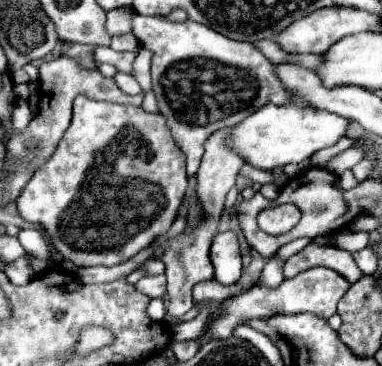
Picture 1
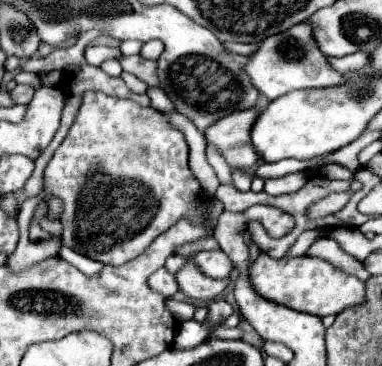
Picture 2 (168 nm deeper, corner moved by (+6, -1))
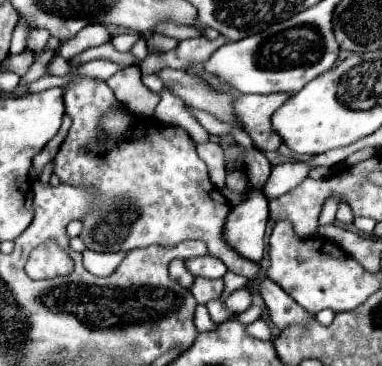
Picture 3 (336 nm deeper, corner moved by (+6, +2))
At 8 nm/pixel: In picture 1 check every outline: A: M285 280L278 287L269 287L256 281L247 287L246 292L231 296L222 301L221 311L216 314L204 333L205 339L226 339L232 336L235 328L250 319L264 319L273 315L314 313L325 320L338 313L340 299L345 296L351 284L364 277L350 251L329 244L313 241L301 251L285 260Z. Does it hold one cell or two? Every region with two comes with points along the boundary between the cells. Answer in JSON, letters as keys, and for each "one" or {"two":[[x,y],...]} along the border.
{"A":{"two":[[286,278],[312,265],[317,265],[333,268],[347,281],[352,283]]}}

